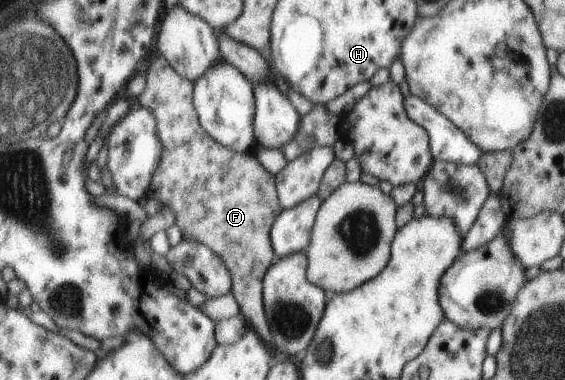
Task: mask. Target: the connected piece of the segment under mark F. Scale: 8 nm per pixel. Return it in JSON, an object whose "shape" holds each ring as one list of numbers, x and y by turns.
{"shape":[[161,55,151,57,147,60,145,66,142,69,146,76,145,89,141,94,139,94,138,101,140,106,143,106,145,110,151,110,153,118,155,118,155,124,157,128,157,136,161,140,162,152,161,160,159,160,159,166,155,168,153,176,151,176,151,183,147,196,150,198,155,198,163,204,163,206,169,206,173,212,175,212,175,224,181,230,183,235,183,240,197,240,199,244,207,246,213,254,217,254,217,257,223,260,226,268,229,270,229,273,232,277,232,290,231,293,237,302,237,305,240,309,240,314,246,321,247,326,251,327,255,334,261,338,265,343,267,340,272,340,270,335,271,330,269,330,269,322,267,321,267,316,265,315,264,305,263,305,263,278,267,274,267,270,273,265,273,262,276,262,277,258,273,248,271,246,270,240,270,231,271,226,273,225,273,220,277,218,282,212,282,207,279,204,279,200,276,192,276,176,270,174,265,168,258,162,258,159,255,156,254,151,250,152,233,152,221,146,209,137,209,134,206,134,199,123,197,112,194,106,193,94,194,94,194,84,189,82,187,78,180,76,173,68,169,65,169,62,165,61,165,58,162,58]]}

